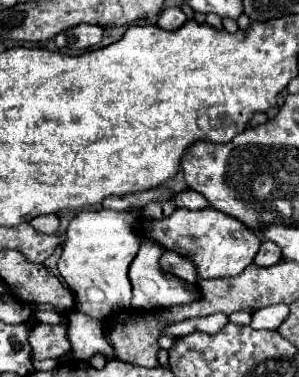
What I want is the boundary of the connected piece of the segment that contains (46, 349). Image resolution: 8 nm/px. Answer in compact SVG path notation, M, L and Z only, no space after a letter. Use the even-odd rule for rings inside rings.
M34 325L30 331L30 347L34 359L58 359L70 351L64 325Z

